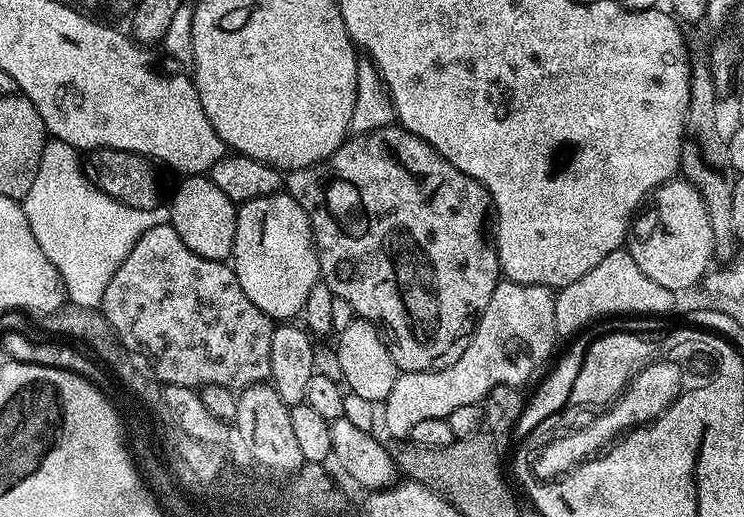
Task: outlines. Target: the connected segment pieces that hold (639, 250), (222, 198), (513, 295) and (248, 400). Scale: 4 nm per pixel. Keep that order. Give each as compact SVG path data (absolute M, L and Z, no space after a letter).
M683 178L667 180L652 193L650 203L633 219L626 250L634 262L638 262L642 274L654 278L654 282L666 286L666 290L683 294L700 279L701 283L709 271L712 252L714 256L714 241L710 216L706 214L700 192L694 190L694 186Z
M207 175L184 176L177 186L170 203L170 223L178 230L178 238L202 258L227 261L232 255L234 234L236 233L236 209L218 186Z
M501 279L458 362L433 372L400 372L397 375L394 390L390 390L388 399L382 404L384 428L389 437L407 437L414 422L446 418L458 410L458 406L480 404L494 386L524 386L544 363L547 365L553 359L552 347L558 343L555 301L551 288Z
M261 382L243 388L237 395L238 414L234 421L235 431L246 438L254 458L264 468L273 472L297 472L305 464L302 449L294 438L294 430L290 427L290 408L282 402L278 392L269 383Z

